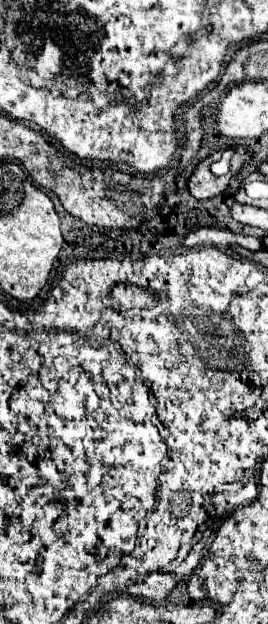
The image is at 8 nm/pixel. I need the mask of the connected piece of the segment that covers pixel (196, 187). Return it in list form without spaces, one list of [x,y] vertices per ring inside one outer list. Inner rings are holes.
[[[220,152],[208,156],[206,160],[202,160],[202,162],[194,168],[192,176],[188,178],[188,192],[190,192],[196,200],[206,200],[206,198],[214,198],[214,196],[222,194],[222,192],[226,190],[230,178],[242,168],[244,162],[250,160],[250,154],[238,152],[238,154],[236,154],[236,166],[232,166],[226,176],[214,176],[214,174],[210,172],[210,164],[212,164],[214,160],[218,160],[218,158],[220,158]]]

